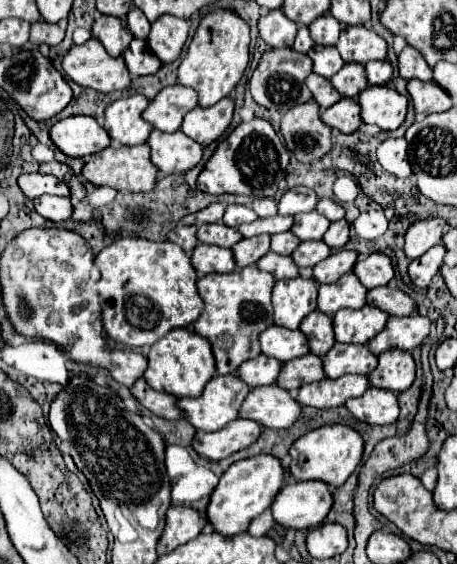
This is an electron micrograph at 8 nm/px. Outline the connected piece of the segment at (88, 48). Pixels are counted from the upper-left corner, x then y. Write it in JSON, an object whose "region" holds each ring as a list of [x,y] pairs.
{"region":[[[91,37],[83,45],[71,45],[63,57],[63,71],[79,85],[101,93],[129,87],[131,75],[123,57],[111,57],[103,51],[99,39]]]}

